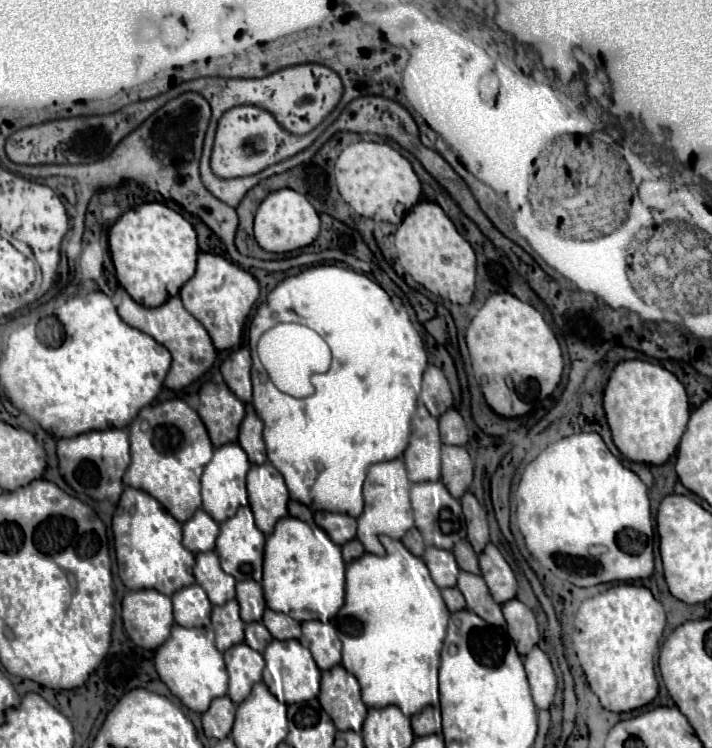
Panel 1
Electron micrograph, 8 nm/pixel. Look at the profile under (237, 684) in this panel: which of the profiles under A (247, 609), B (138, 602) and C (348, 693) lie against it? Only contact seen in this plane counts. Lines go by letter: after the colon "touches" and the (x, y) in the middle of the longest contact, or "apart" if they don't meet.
A: apart
B: apart
C: apart

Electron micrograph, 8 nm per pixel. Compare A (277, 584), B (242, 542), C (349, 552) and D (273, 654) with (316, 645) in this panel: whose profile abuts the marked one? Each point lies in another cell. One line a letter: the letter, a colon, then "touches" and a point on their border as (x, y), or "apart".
A: touches (316, 619)
B: apart
C: apart
D: touches (311, 654)

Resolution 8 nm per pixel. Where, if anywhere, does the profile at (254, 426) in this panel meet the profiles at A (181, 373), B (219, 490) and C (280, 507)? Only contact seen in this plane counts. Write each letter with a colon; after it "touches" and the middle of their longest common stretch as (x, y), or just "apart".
A: apart
B: touches (245, 452)
C: touches (258, 464)

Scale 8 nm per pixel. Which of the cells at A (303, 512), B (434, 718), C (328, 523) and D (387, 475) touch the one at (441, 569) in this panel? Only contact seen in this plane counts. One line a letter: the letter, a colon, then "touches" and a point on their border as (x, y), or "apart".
A: apart
B: apart
C: apart
D: apart

